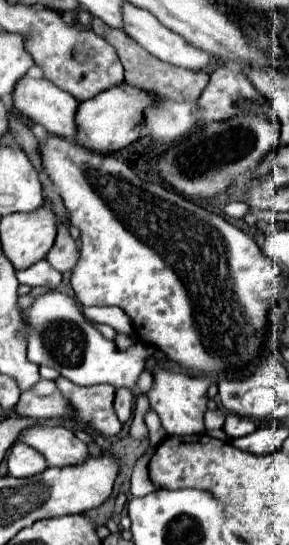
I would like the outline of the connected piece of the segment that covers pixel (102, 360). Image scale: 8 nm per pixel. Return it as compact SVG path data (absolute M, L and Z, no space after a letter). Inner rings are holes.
M58 290L44 292L24 310L24 332L28 346L28 360L38 366L50 366L78 386L112 384L114 388L128 388L134 396L140 394L136 382L144 370L146 358L154 352L144 344L134 344L128 352L116 348L112 340L106 340L98 328L86 320L76 300Z

